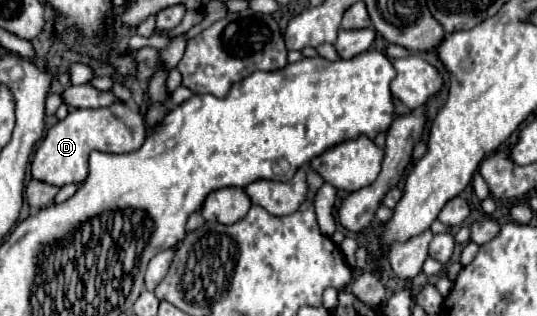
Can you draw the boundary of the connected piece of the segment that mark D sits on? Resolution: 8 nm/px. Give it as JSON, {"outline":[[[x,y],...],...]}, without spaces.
{"outline":[[[121,101],[99,109],[75,109],[63,121],[55,123],[47,131],[47,137],[37,147],[31,165],[33,179],[45,181],[55,187],[63,187],[69,183],[83,183],[83,179],[87,179],[87,155],[91,151],[95,149],[105,153],[137,151],[143,145],[145,137],[147,127],[143,115]]]}

